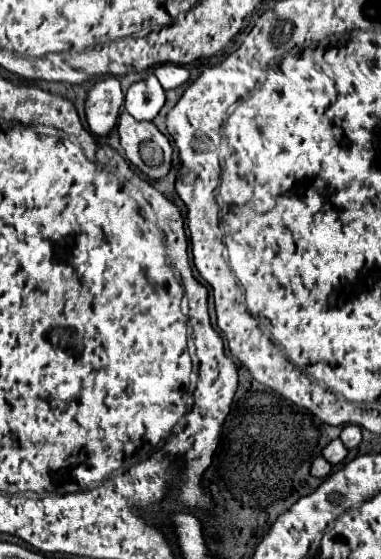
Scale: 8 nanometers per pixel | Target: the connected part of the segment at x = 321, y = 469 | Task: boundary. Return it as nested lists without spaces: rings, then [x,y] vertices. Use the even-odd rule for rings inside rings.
[[[318,456],[314,462],[312,462],[312,476],[316,476],[316,478],[326,478],[326,476],[330,476],[330,472],[332,472],[332,466],[322,458],[322,456]]]

